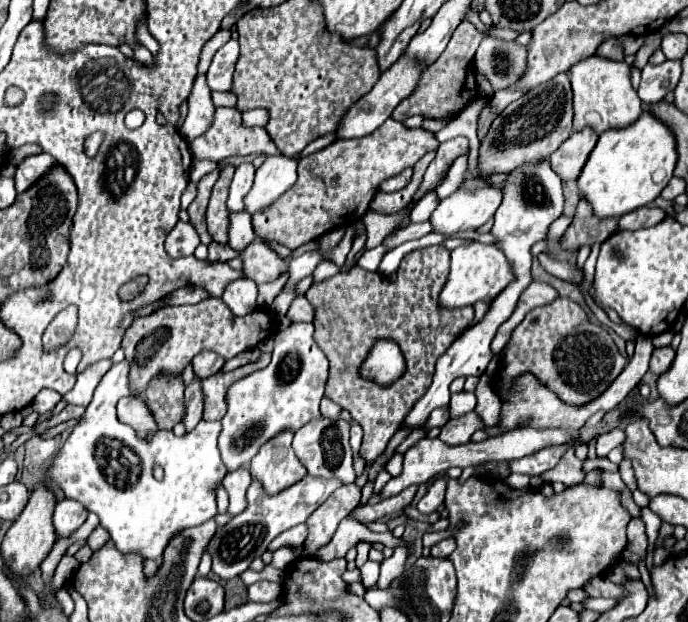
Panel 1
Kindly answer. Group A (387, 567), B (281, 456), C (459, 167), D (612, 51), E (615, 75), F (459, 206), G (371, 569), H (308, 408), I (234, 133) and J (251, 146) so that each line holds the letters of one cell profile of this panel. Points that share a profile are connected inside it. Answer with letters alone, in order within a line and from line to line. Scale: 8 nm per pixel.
A
B
C
D
E
F
G
H
I J

